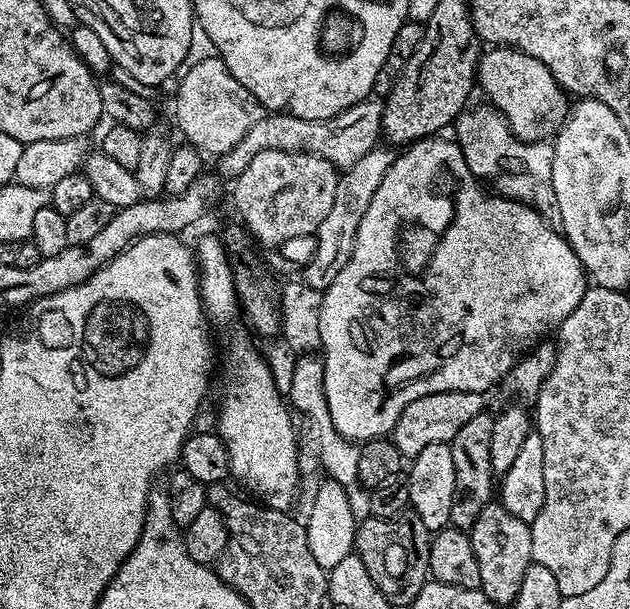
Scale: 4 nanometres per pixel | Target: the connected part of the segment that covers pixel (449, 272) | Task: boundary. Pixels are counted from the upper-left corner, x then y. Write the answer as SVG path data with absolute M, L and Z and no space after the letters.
M437 135L425 137L423 141L413 141L401 152L404 153L401 157L399 154L393 160L392 166L386 171L386 179L378 183L378 191L374 191L374 199L370 199L370 207L366 207L366 215L362 215L362 223L358 223L354 251L346 267L338 271L338 279L334 279L334 283L330 283L330 287L323 290L319 298L326 404L334 427L350 442L363 443L387 438L398 423L402 411L406 411L406 407L410 407L414 399L422 399L422 395L450 391L487 394L491 385L496 385L499 381L501 384L516 362L541 344L542 339L547 338L544 336L548 329L550 333L560 328L566 315L570 315L570 311L578 307L582 295L590 287L582 263L563 232L553 228L528 205L511 201L509 197L499 196L485 188L470 171L464 153L455 140L443 141L444 139Z

